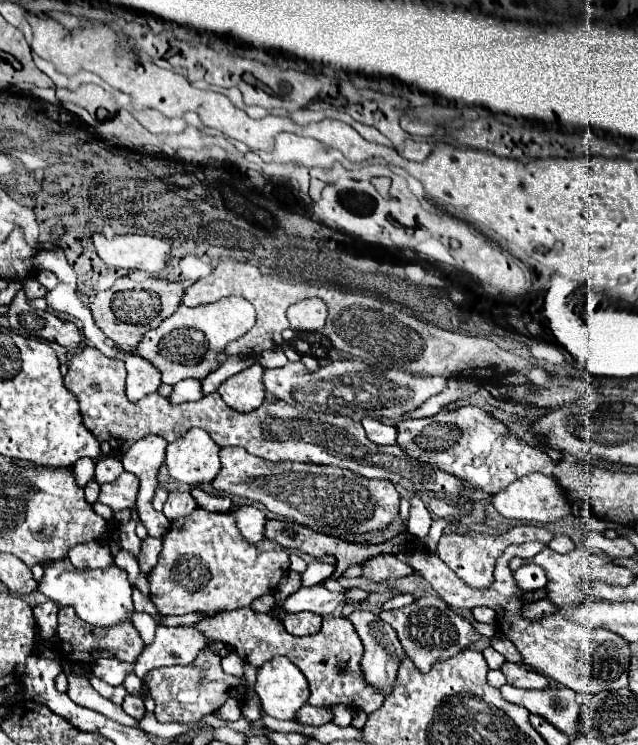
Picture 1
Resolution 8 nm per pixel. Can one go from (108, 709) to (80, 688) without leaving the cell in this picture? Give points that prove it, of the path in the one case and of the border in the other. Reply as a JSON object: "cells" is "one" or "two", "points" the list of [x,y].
{"cells":"one","points":[[94,701]]}

